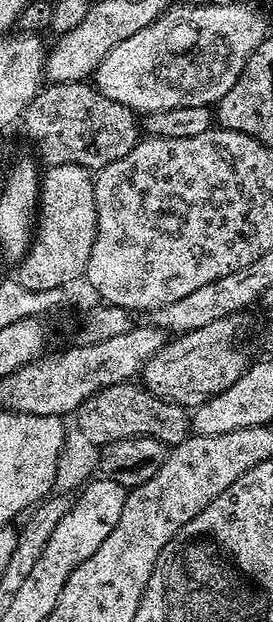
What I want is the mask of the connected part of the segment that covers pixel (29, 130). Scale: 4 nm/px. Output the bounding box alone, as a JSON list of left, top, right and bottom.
[21,82,141,170]

